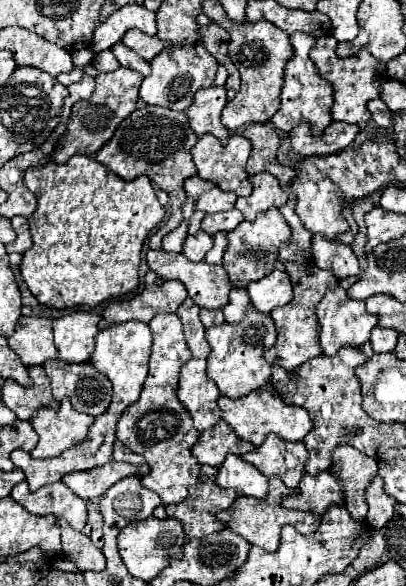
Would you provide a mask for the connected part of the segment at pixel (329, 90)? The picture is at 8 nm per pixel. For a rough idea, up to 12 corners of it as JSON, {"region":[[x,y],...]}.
{"region":[[293,33],[281,107],[271,117],[279,131],[309,121],[331,123],[333,87],[309,51],[315,37]]}

